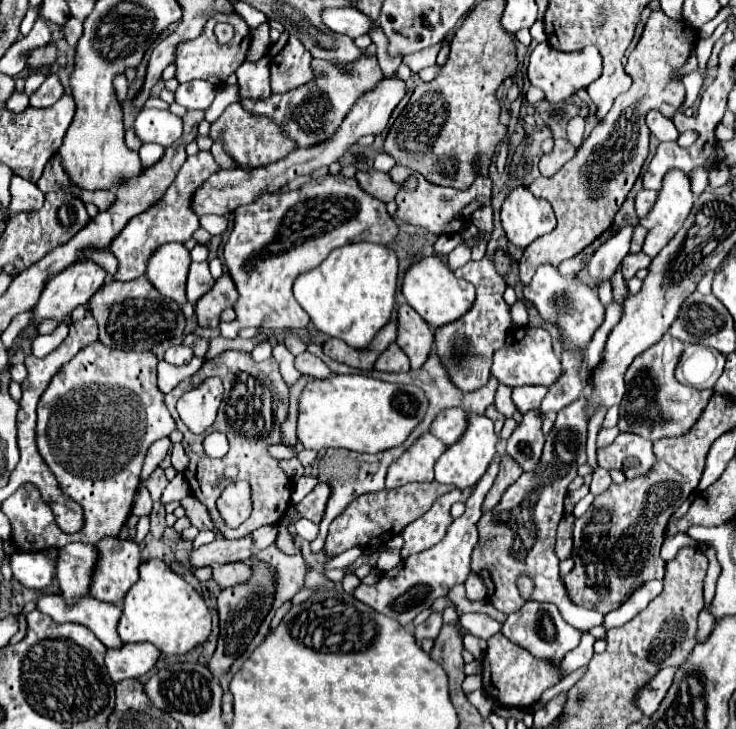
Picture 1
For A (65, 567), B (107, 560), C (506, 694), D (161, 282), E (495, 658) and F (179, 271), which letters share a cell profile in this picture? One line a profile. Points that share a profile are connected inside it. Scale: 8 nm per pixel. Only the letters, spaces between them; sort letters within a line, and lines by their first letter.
A
B
C E
D F

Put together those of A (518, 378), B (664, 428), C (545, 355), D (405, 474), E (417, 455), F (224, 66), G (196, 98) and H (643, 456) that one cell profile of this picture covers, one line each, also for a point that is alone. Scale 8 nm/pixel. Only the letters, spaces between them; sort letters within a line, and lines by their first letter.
A C
B
D E
F
G
H

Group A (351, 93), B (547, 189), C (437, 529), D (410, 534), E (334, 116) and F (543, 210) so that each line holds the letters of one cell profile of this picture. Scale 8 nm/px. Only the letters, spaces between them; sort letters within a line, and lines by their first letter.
A E
B
C D
F

